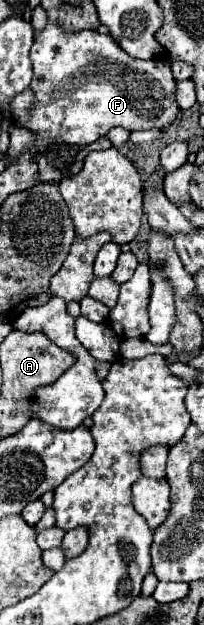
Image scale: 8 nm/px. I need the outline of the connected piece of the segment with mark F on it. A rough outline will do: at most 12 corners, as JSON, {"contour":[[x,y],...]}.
{"contour":[[47,23],[33,41],[25,127],[91,145],[113,127],[167,129],[169,59]]}

